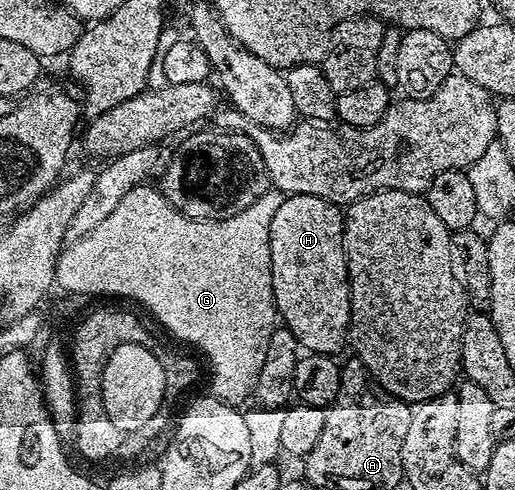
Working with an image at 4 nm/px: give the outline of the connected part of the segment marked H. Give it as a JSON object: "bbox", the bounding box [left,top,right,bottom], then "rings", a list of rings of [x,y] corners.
{"bbox":[269,195,351,355],"rings":[[[288,195],[284,198],[281,209],[273,213],[273,225],[269,225],[269,253],[271,254],[271,284],[273,285],[273,297],[275,309],[282,326],[290,331],[296,344],[300,348],[316,355],[331,355],[342,345],[343,339],[348,338],[351,325],[351,284],[347,281],[347,254],[343,251],[343,221],[345,215],[336,204],[325,201],[321,197],[312,195]]]}

